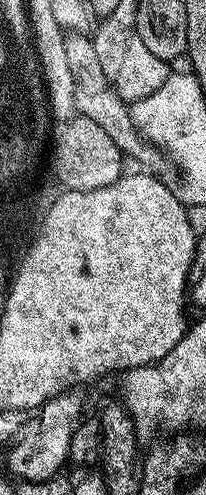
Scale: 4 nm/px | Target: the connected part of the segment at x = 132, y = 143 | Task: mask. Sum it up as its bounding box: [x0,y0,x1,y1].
[66,33,159,173]

